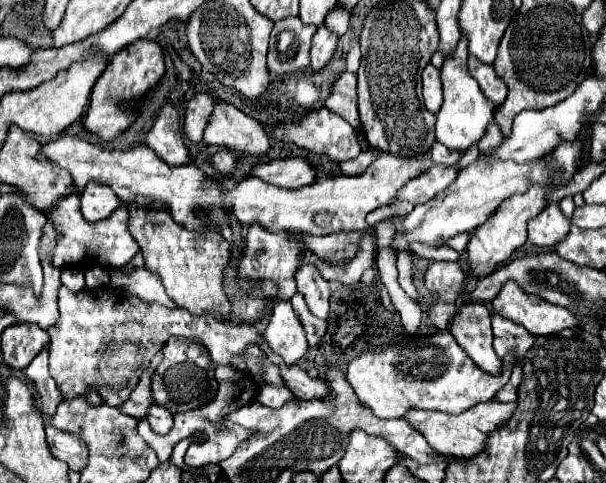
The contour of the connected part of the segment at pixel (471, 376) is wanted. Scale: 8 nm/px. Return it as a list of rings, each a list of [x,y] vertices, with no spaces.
[[[437,331],[433,335],[419,337],[415,345],[411,337],[383,353],[365,353],[353,359],[347,369],[347,381],[357,399],[383,419],[403,417],[409,407],[461,413],[481,401],[491,401],[493,395],[509,381],[511,369],[517,361],[513,355],[505,355],[501,363],[501,373],[491,375],[471,361],[449,331]]]

